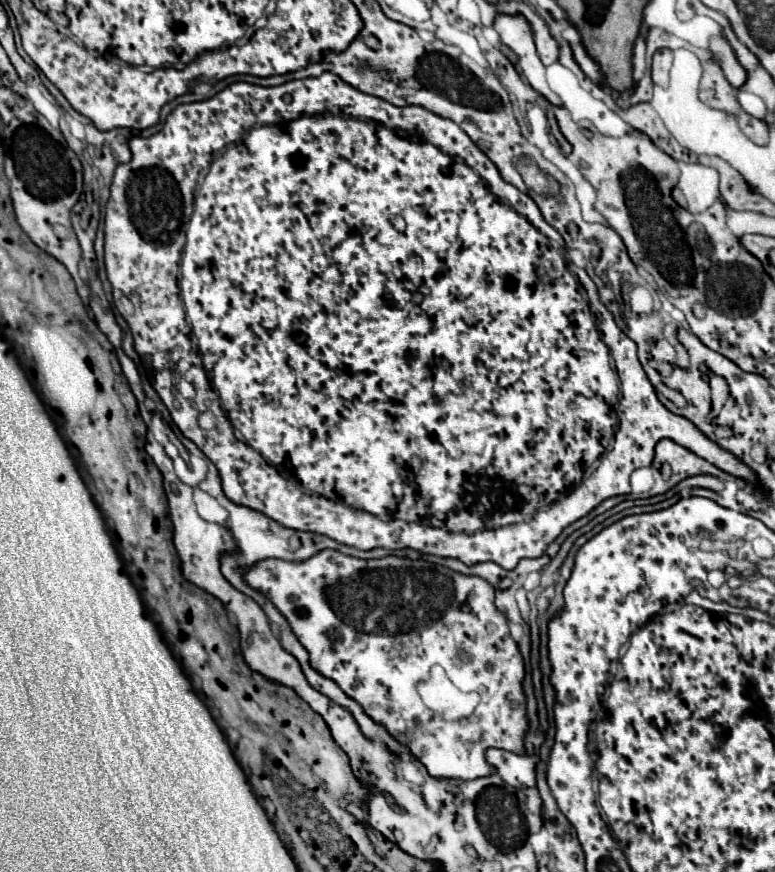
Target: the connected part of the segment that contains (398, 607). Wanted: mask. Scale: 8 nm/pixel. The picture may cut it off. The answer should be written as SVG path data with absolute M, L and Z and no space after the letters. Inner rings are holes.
M320 550L318 554L310 556L308 560L302 562L288 562L288 560L278 560L278 558L266 558L260 560L256 564L252 564L250 568L246 568L244 572L244 580L250 588L258 590L260 594L264 594L276 608L278 612L288 620L294 636L298 638L298 642L306 648L308 652L308 660L310 666L322 674L328 680L334 680L340 690L350 696L352 700L356 700L362 710L376 722L382 724L388 734L398 740L400 744L408 746L410 752L426 766L428 774L432 778L446 778L446 780L476 780L480 776L490 776L494 774L494 768L486 762L486 750L488 748L502 748L502 750L510 750L516 754L526 754L524 748L524 734L528 732L528 718L526 718L526 696L522 690L522 680L524 680L524 658L518 650L518 644L514 642L514 638L510 636L510 628L508 628L508 620L504 616L504 612L500 612L494 604L494 586L490 582L486 582L480 576L466 576L466 574L458 574L446 566L438 566L438 564L430 564L426 560L410 560L410 558L398 558L398 556L384 556L378 560L360 560L354 556L346 556L338 550ZM434 664L440 664L448 678L462 690L462 692L476 692L480 694L480 704L478 710L474 710L474 714L470 714L464 720L458 722L448 722L442 720L438 712L432 712L420 698L416 684L420 680L428 680L430 678L430 670Z

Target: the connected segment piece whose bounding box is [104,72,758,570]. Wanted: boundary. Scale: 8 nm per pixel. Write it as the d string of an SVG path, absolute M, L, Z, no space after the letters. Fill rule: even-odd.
M326 72L326 74L320 74L320 76L316 76L316 78L304 78L304 80L290 80L290 82L286 82L286 84L280 84L280 86L272 86L272 88L262 88L262 86L254 86L254 84L246 84L246 82L234 82L234 84L230 84L230 86L226 86L222 92L218 92L216 96L212 96L212 98L208 98L208 100L202 100L202 102L192 102L192 104L180 104L180 106L176 106L170 114L168 114L168 118L166 118L166 122L164 122L164 126L162 126L162 130L158 132L158 134L154 134L154 136L150 136L150 138L140 138L140 136L134 136L130 142L128 142L128 146L130 146L130 152L132 152L132 160L128 162L128 164L120 164L118 168L116 168L116 174L114 174L114 182L112 182L112 186L110 186L110 192L112 192L112 196L110 196L110 200L108 200L108 204L106 204L106 226L104 226L104 265L106 269L106 274L108 274L108 280L110 280L110 284L112 284L112 292L114 292L114 304L116 304L116 308L118 308L118 312L124 316L124 320L128 322L128 326L130 326L130 332L132 332L132 336L134 336L134 346L136 346L136 352L142 356L142 358L148 358L150 360L150 366L152 366L152 374L154 374L154 390L158 392L158 396L162 398L162 402L166 404L166 408L170 410L170 414L172 414L172 420L174 420L174 424L182 430L182 434L186 436L186 438L190 438L210 460L212 460L212 464L218 468L218 472L220 472L220 478L222 478L222 488L224 488L224 494L232 500L232 502L238 502L238 504L242 504L242 506L250 506L250 508L254 508L254 510L258 510L258 512L262 512L262 514L266 514L266 516L270 516L272 520L276 520L278 524L282 524L282 526L286 526L286 528L294 528L294 530L308 530L308 532L316 532L316 534L324 534L324 536L330 536L330 538L334 538L334 540L338 540L338 542L342 542L342 544L348 544L348 546L356 546L356 548L360 548L360 550L372 550L372 548L388 548L388 550L402 550L402 548L414 548L414 550L420 550L420 552L424 552L424 554L436 554L436 556L444 556L444 558L460 558L464 564L468 564L468 566L472 566L472 564L478 564L478 562L496 562L496 564L500 564L502 568L506 568L506 570L512 570L512 568L516 568L516 564L518 564L518 560L522 560L522 558L538 558L538 556L542 556L544 552L546 552L546 546L548 544L552 544L558 536L560 536L560 532L568 526L568 524L572 524L572 522L576 522L578 518L582 518L582 516L586 516L592 508L596 508L600 502L604 502L606 498L612 498L612 496L618 496L618 494L630 494L630 474L636 470L636 468L642 468L642 466L650 466L652 464L652 458L654 458L654 446L662 440L662 438L670 438L670 440L674 440L676 444L680 444L680 446L684 446L684 448L688 448L688 450L692 450L694 454L698 454L698 456L702 456L704 460L708 460L710 464L714 464L714 466L718 466L720 470L724 470L724 472L728 472L728 474L732 474L732 476L736 476L736 478L742 478L742 480L746 480L748 484L752 484L752 486L756 486L758 484L758 480L756 480L756 474L754 474L754 470L752 468L748 468L742 460L738 460L732 452L728 452L728 450L724 450L724 448L720 448L716 442L712 442L710 438L706 438L690 420L686 420L686 418L682 418L682 416L676 416L676 414L672 414L670 410L666 410L664 408L664 404L658 400L658 396L656 396L656 390L654 390L654 386L650 384L650 380L646 378L646 372L644 372L644 368L642 368L642 364L640 364L640 360L638 360L638 356L636 356L636 344L616 326L616 322L614 322L614 318L612 318L612 314L610 314L610 310L600 302L600 298L598 298L598 292L596 292L596 284L590 280L590 276L586 274L586 270L582 270L582 268L574 268L574 272L576 272L576 276L572 276L570 274L570 270L566 268L566 262L564 262L564 258L562 258L562 254L558 252L558 250L554 250L552 248L552 244L550 242L556 242L560 245L565 245L564 240L562 236L542 218L542 214L540 214L540 210L538 210L538 206L536 206L536 202L528 196L528 194L524 194L524 192L520 192L518 188L514 188L512 184L508 184L508 182L504 182L502 180L502 176L500 176L500 172L498 172L498 168L490 162L490 158L484 154L484 152L480 152L478 148L476 148L476 144L468 138L468 134L460 128L460 126L456 126L452 120L448 120L448 118L442 118L442 116L438 116L438 114L432 114L432 112L428 112L426 108L422 108L422 106L404 106L404 108L398 108L398 106L394 106L394 104L390 104L390 102L386 102L386 100L382 100L382 98L376 98L376 96L370 96L370 94L362 94L360 90L354 90L352 86L346 86L346 82L342 82L342 78L338 78L336 74L330 74L330 72ZM226 146L226 150L218 156L218 158L214 158L214 162L210 164L210 154L216 154L218 150L222 150ZM206 166L210 166L210 170L208 170L208 174L206 174L206 178L204 178L204 182L202 182L202 186L200 186L200 190L198 190L198 196L196 196L196 200L198 200L198 208L196 208L196 202L194 202L194 190L196 190L196 184L198 184L198 176L200 176L200 172L202 170L206 170ZM181 254L182 254L182 264L180 264L180 272L182 272L182 280L180 280L180 297L179 297L179 287L178 287L178 282L177 282L177 275L179 272L179 262L181 260ZM120 296L128 296L130 300L132 300L132 304L134 304L134 314L126 314L124 312L124 308L120 306ZM186 318L188 318L188 322L190 322L190 326L192 326L192 332L196 334L196 338L198 338L198 348L192 344L192 340L190 340L190 326L188 326L188 322L186 322ZM184 356L187 356L187 360L192 363L192 366L188 370L186 378L194 384L194 388L196 391L196 395L194 396L193 400L192 399L184 399L180 394L178 394L178 390L176 390L176 376L174 376L174 364L176 364L176 360L180 360L180 358L184 358ZM594 462L598 464L600 462L600 466L596 468L594 466ZM464 504L474 504L474 506L470 506L470 510L466 510L464 512ZM528 516L532 516L532 520L530 522L524 522Z

